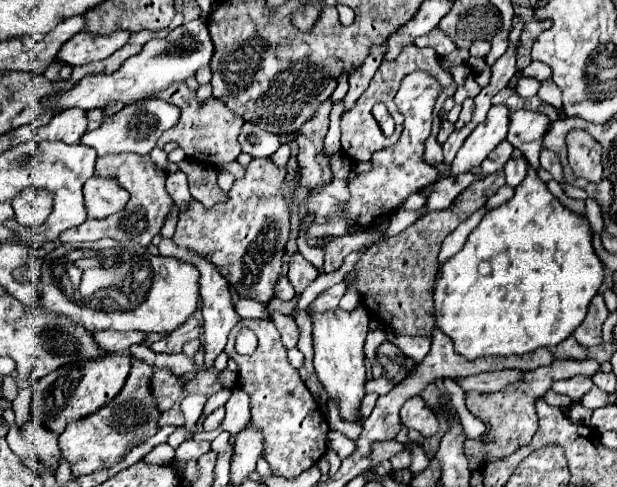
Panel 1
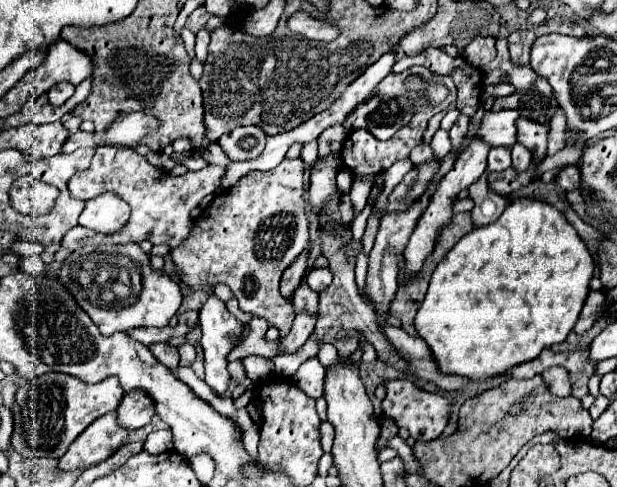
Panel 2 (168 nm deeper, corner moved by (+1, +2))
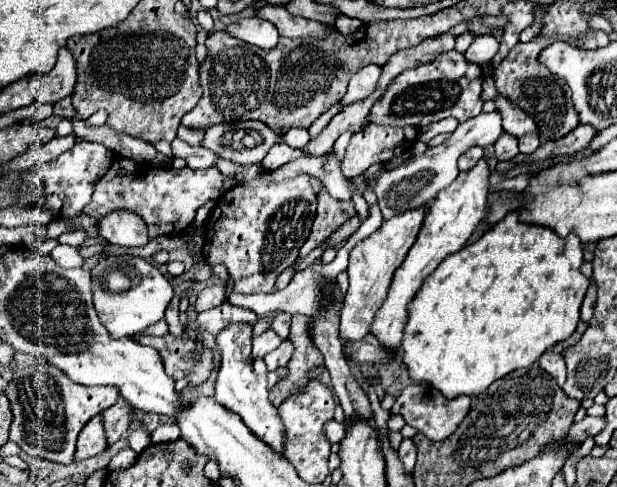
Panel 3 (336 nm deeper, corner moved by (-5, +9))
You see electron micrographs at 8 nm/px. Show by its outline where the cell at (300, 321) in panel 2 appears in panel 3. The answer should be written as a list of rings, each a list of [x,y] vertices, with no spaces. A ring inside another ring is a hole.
[[[285,339],[275,351],[271,351],[263,357],[267,371],[275,371],[279,367],[285,367],[287,361],[291,359],[291,355],[293,355],[293,343],[291,343],[291,339]]]

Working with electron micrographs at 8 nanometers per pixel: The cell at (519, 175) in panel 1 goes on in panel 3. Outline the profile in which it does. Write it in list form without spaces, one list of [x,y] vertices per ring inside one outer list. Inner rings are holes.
[[[529,133],[529,135],[523,135],[523,137],[519,139],[519,151],[521,151],[523,155],[531,155],[539,145],[541,145],[539,133]]]

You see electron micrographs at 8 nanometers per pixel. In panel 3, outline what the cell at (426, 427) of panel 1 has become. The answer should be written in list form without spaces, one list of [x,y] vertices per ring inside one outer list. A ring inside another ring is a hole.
[[[413,383],[413,385],[409,385],[409,387],[405,387],[401,391],[401,395],[397,397],[391,413],[401,415],[407,425],[415,427],[417,431],[421,431],[431,441],[443,441],[457,429],[457,425],[465,419],[469,409],[471,409],[471,397],[463,395],[459,399],[445,399],[433,387],[425,387],[425,385]]]

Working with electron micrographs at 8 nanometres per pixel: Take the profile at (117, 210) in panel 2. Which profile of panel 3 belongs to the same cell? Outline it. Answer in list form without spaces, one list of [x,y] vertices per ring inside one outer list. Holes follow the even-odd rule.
[[[113,211],[99,221],[101,237],[119,247],[143,247],[149,243],[145,223],[129,211]]]

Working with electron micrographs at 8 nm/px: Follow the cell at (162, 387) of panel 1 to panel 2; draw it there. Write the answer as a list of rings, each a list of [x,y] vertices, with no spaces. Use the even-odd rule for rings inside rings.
[[[131,390],[123,396],[119,408],[117,408],[117,420],[123,428],[135,430],[145,426],[153,414],[155,414],[155,402],[143,394],[143,390]]]

